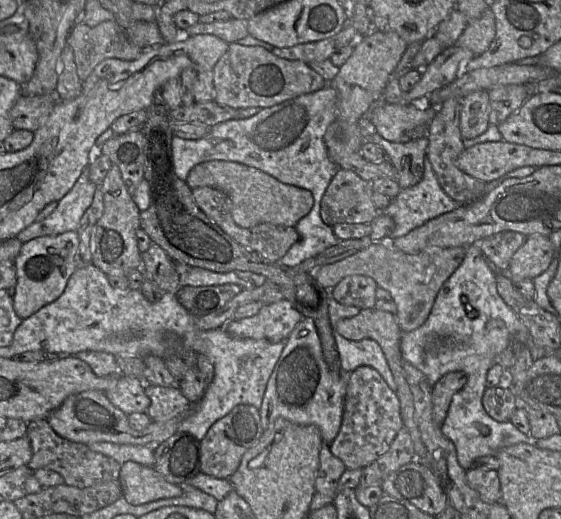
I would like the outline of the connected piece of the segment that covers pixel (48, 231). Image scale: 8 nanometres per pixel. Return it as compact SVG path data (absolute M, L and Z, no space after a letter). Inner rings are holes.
M85 168L72 189L58 201L57 208L41 222L34 222L16 237L22 243L41 236L55 236L77 231L85 211L91 206L97 185L89 179Z

